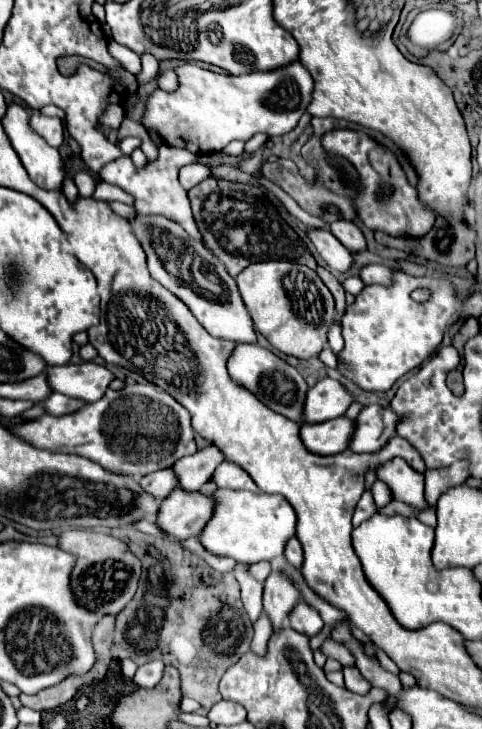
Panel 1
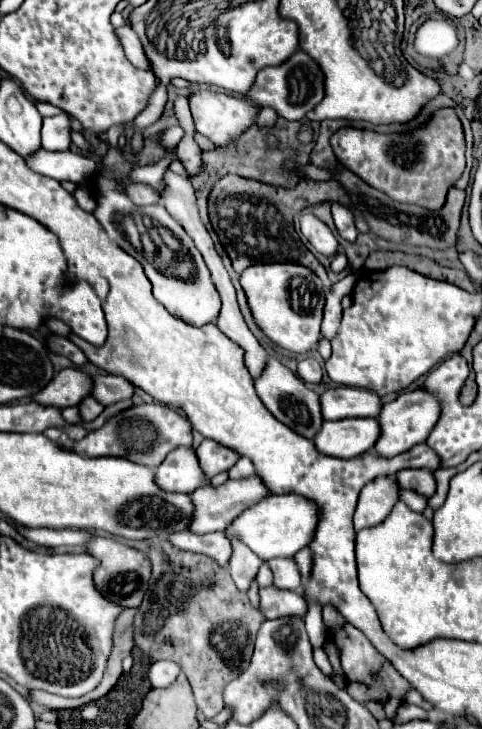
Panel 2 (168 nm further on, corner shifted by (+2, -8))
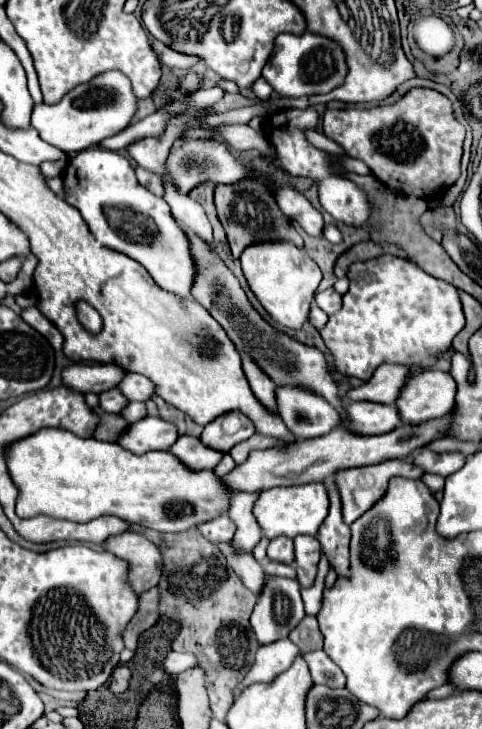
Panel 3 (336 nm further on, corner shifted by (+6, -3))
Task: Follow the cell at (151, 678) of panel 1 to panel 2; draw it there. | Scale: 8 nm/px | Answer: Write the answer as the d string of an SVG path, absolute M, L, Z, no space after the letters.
M161 660L161 662L151 664L147 678L153 688L167 688L179 676L179 672L181 670L177 668L177 664L171 664L169 660Z

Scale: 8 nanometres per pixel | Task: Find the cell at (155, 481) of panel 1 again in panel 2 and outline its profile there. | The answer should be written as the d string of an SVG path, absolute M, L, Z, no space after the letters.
M177 448L165 462L155 470L155 484L163 492L189 494L193 488L203 484L201 468L197 468L197 458L193 448Z

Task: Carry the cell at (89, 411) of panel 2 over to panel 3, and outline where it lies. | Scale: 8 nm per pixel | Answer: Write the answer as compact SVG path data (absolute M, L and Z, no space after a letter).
M109 389L99 395L101 397L101 409L107 413L121 413L127 407L127 397L121 393L121 389Z

